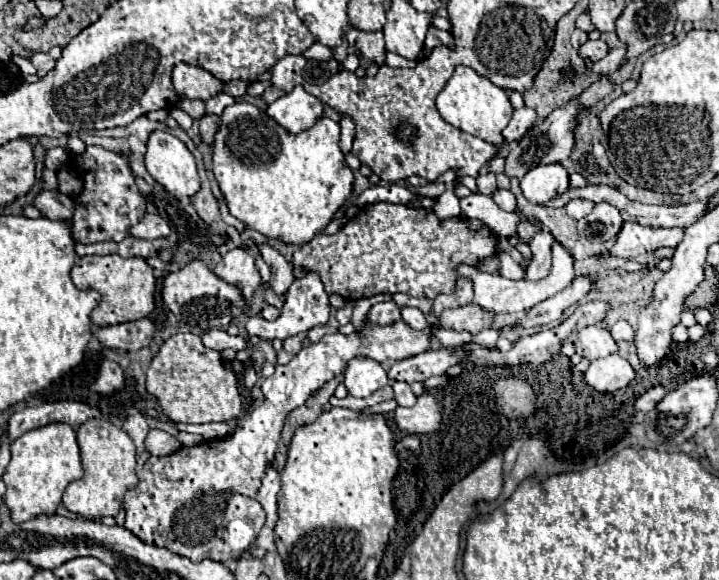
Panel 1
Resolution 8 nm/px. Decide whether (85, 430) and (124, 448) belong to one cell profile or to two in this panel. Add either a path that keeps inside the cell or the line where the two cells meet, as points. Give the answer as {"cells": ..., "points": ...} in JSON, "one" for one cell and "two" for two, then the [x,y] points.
{"cells":"one","points":[[105,444],[123,443]]}

